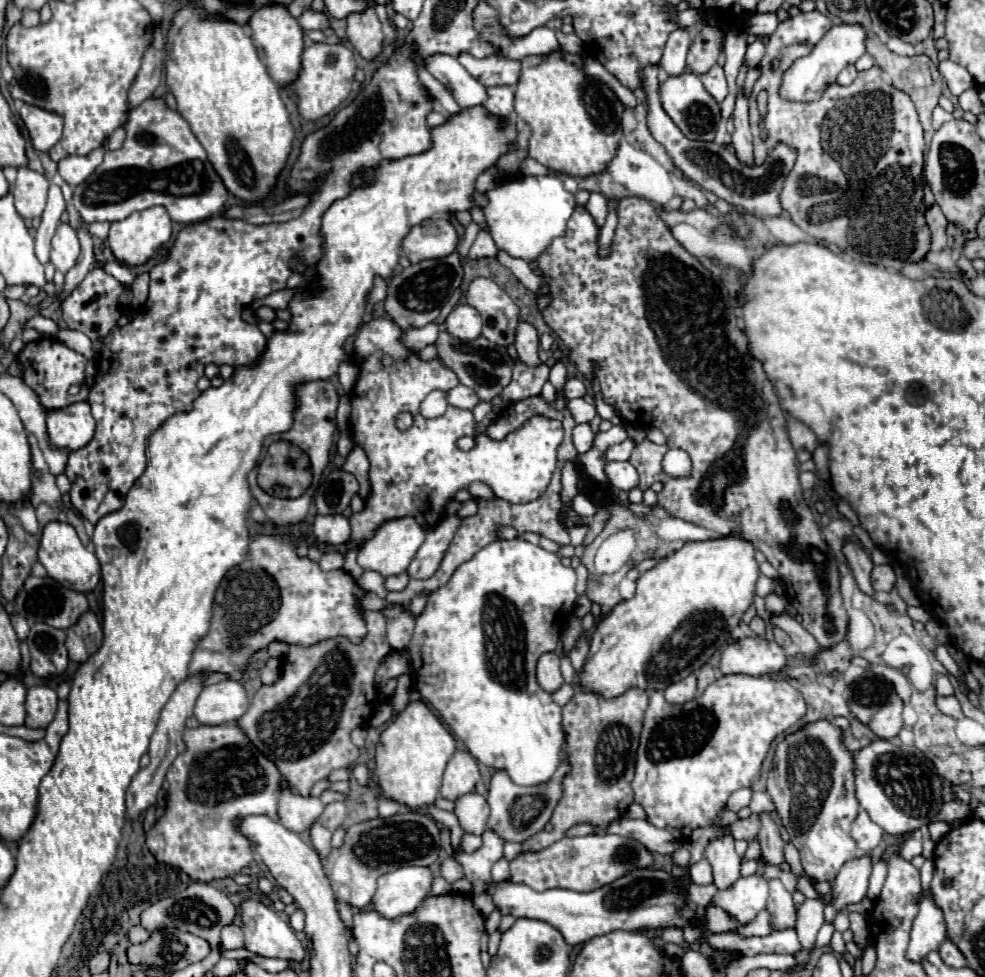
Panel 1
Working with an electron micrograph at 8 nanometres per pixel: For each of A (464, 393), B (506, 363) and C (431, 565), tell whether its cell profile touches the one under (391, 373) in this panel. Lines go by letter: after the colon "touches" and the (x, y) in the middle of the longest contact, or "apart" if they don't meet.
A: touches (460, 407)
B: touches (449, 367)
C: touches (437, 524)

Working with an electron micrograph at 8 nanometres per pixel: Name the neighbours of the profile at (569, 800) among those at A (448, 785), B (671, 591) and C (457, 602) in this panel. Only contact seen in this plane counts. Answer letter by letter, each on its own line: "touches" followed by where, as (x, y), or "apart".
A: apart
B: touches (616, 695)
C: touches (562, 727)

